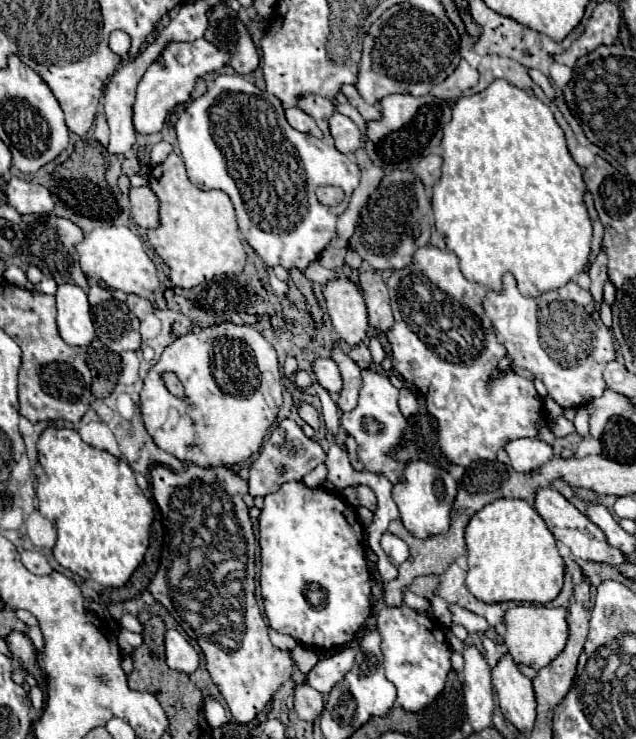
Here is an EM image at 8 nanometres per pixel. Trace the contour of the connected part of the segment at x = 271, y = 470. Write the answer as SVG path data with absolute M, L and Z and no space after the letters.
M283 419L279 423L279 427L271 433L271 437L265 441L261 455L251 465L249 493L253 497L257 497L257 495L265 497L269 493L275 493L287 481L301 481L309 471L313 471L323 461L325 461L325 451L321 449L321 445L317 441L305 437L305 433L301 431L301 427L295 421Z

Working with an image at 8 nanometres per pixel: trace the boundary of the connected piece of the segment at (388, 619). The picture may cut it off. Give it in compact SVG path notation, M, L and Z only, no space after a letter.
M383 605L377 617L377 629L383 637L381 651L385 657L385 675L397 687L397 703L407 711L421 711L443 691L447 673L451 671L451 649L443 625L435 617L421 615L407 605Z

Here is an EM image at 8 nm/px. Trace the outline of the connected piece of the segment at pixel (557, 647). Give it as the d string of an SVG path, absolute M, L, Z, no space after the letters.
M517 605L507 611L505 625L507 625L507 633L505 633L507 651L517 663L525 663L533 669L541 669L543 665L549 665L565 649L569 637L565 607L549 609L539 605Z

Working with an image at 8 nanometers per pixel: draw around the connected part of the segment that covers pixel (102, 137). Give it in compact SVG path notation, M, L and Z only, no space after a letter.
M99 115L97 121L95 121L95 139L97 139L103 147L107 147L107 143L109 143L109 127L107 127L107 121L105 121L103 115Z

